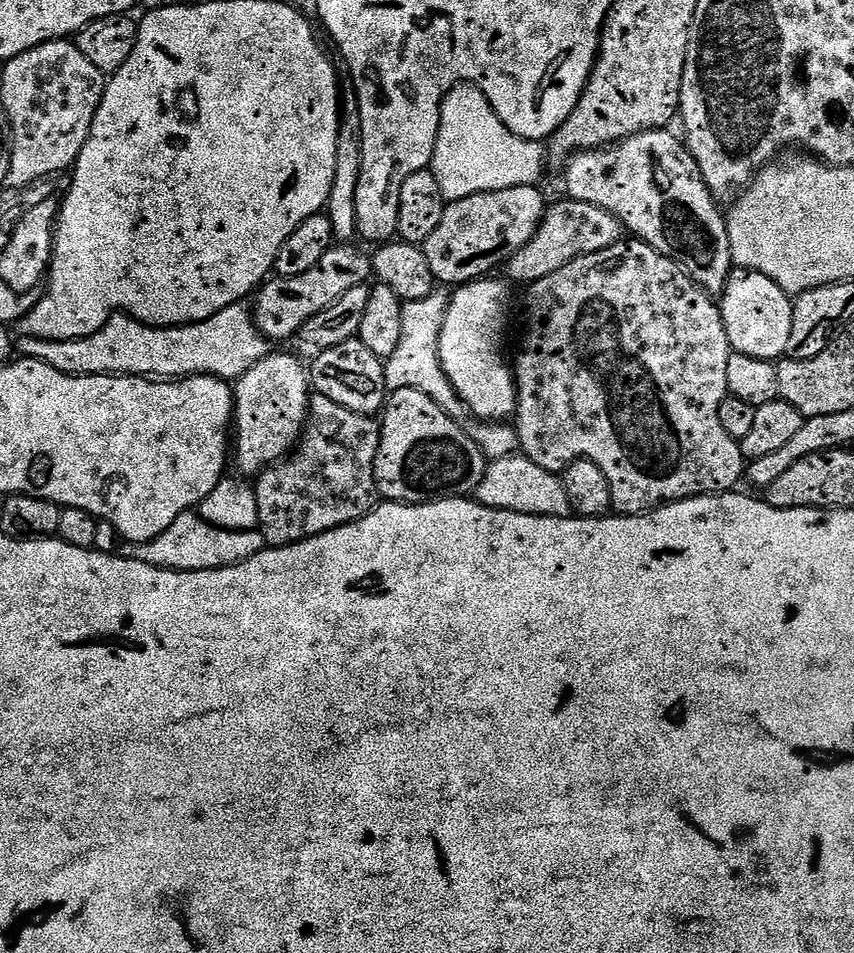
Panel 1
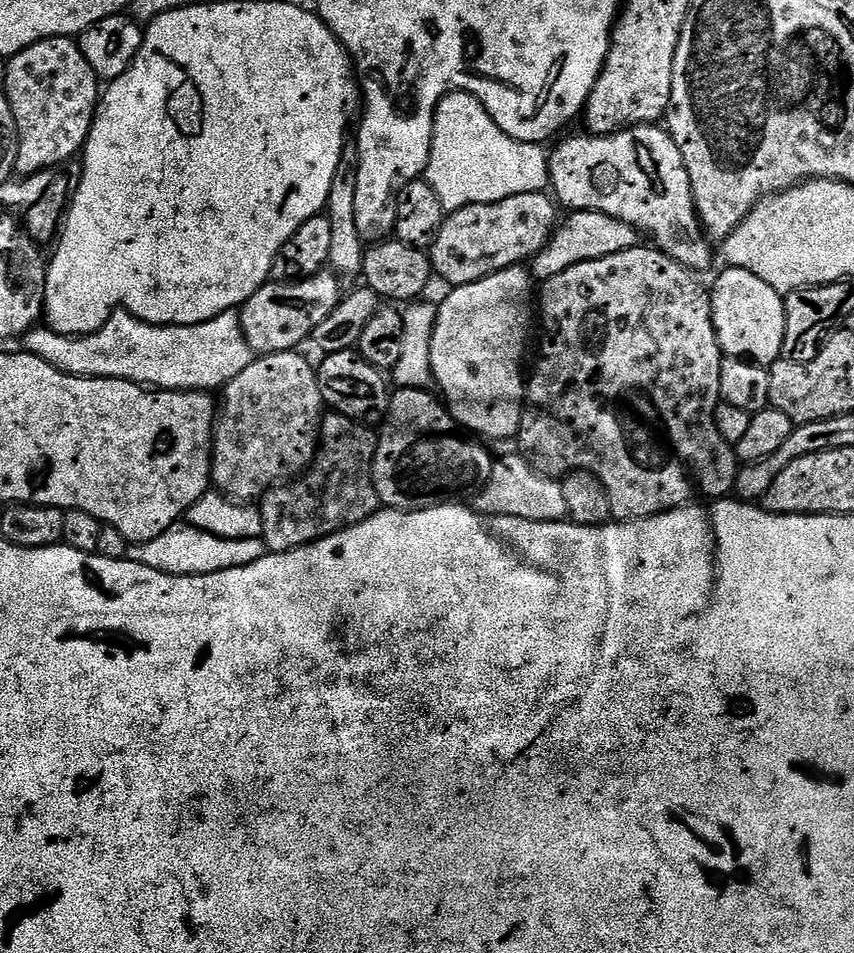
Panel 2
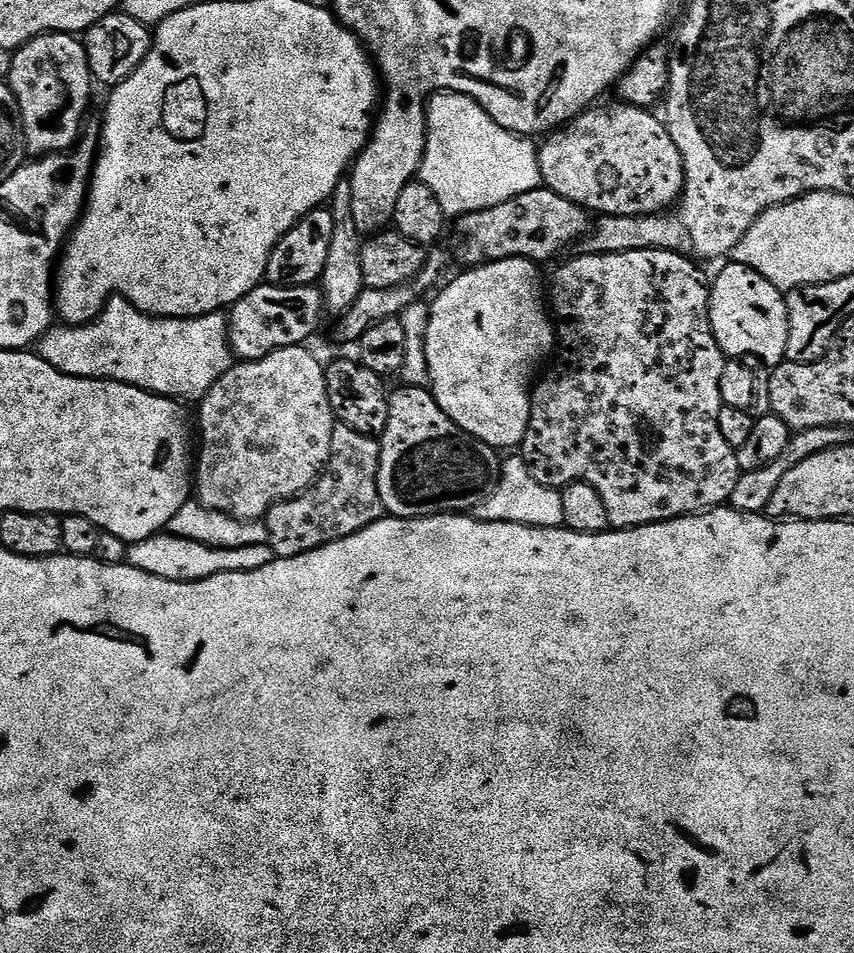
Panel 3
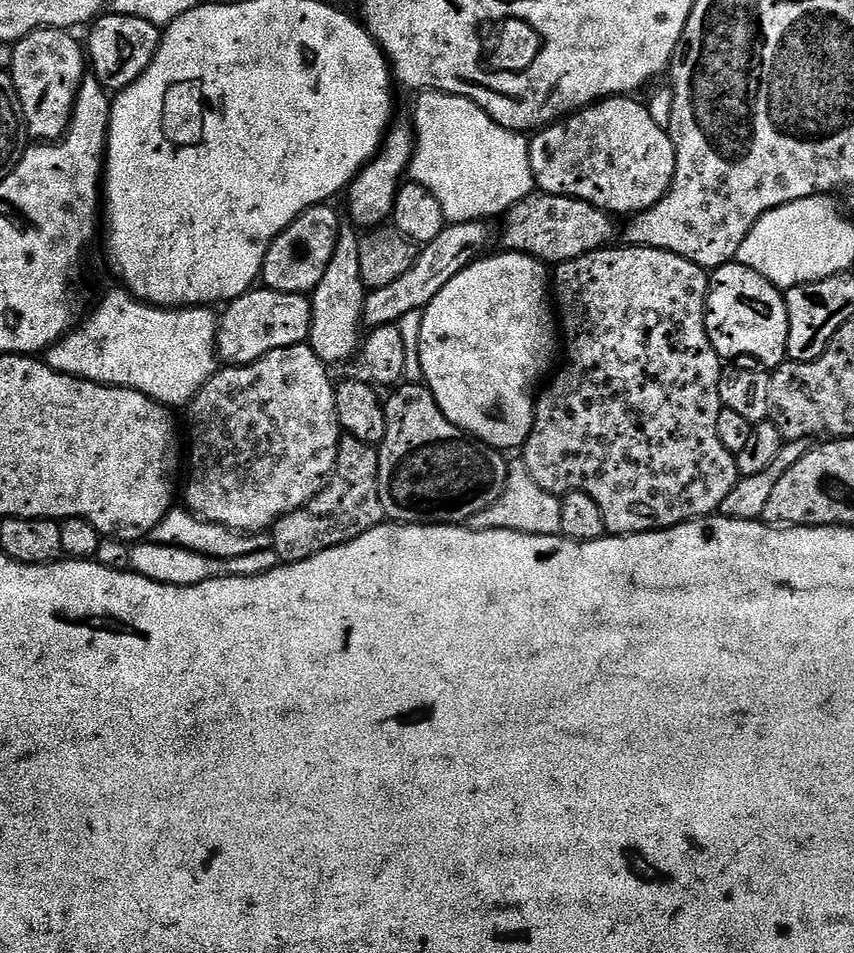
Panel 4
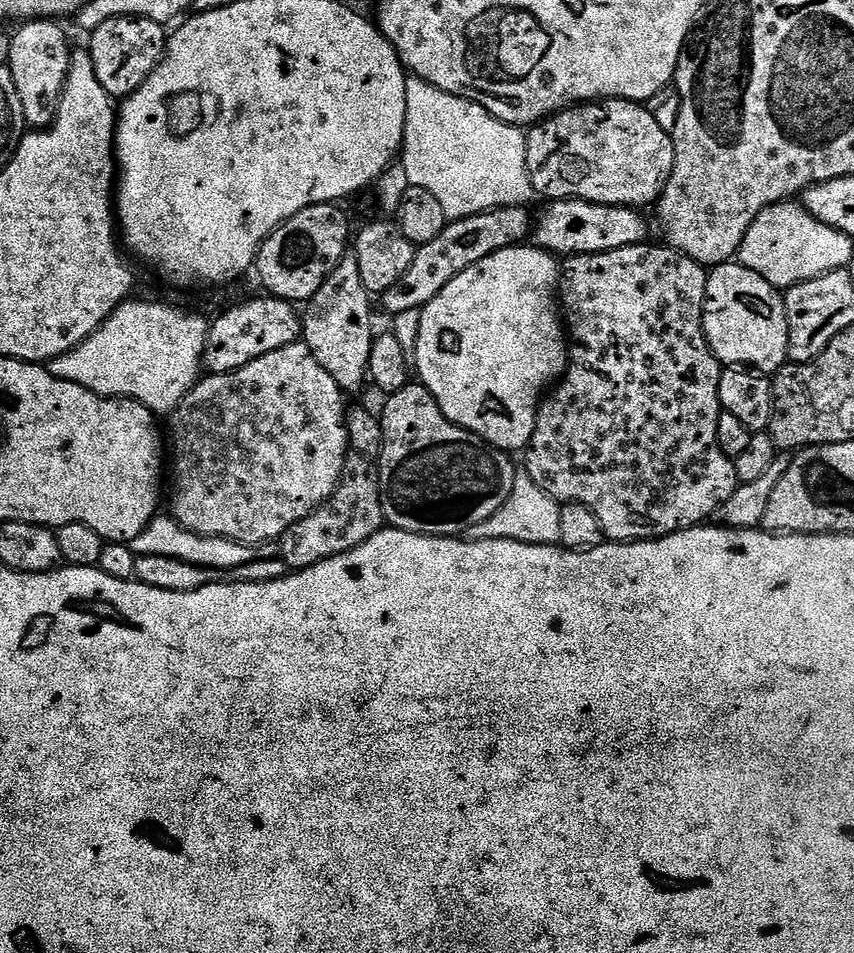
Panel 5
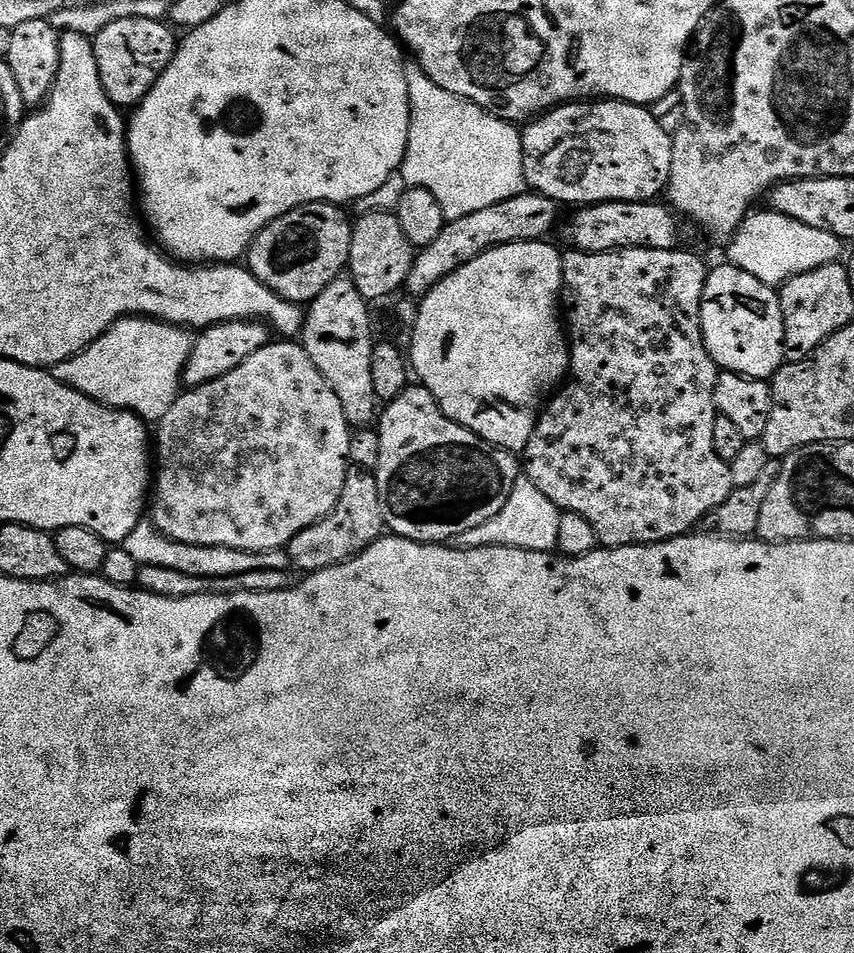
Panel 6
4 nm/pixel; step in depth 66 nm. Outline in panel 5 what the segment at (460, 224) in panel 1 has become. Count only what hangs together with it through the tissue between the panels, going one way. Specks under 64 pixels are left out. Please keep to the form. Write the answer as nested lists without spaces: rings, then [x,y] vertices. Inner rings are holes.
[[[554,200],[547,207],[541,216],[535,217],[530,240],[535,247],[543,248],[557,258],[609,252],[642,244],[649,239],[645,213],[634,208],[591,204],[585,200]]]

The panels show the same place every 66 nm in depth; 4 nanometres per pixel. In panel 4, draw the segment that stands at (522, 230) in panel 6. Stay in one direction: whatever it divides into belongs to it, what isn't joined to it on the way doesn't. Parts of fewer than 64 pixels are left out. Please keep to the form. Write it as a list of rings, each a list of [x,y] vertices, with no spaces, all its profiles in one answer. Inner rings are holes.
[[[482,220],[445,226],[442,234],[434,238],[434,242],[423,245],[419,249],[412,271],[390,282],[390,286],[371,289],[365,295],[363,327],[371,330],[387,324],[399,324],[402,318],[406,318],[406,314],[423,313],[428,303],[446,286],[446,282],[450,282],[458,273],[466,270],[485,255],[484,247],[487,246],[488,239],[492,236],[488,227],[489,225]]]

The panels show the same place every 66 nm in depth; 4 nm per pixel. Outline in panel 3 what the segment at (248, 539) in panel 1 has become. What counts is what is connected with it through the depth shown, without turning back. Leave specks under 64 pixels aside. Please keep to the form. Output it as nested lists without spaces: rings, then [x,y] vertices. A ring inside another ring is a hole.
[[[167,530],[146,538],[142,542],[134,542],[128,546],[126,563],[138,570],[146,570],[146,574],[154,574],[154,578],[166,578],[170,582],[198,582],[202,578],[214,578],[214,574],[238,574],[246,570],[259,570],[272,560],[277,559],[270,545],[238,546],[236,550],[222,550],[214,546],[202,546],[202,542],[190,542],[190,538],[178,538]]]

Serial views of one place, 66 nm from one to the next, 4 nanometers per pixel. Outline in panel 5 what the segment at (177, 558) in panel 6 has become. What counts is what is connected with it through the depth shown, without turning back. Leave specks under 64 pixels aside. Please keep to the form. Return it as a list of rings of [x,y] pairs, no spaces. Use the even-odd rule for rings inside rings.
[[[157,514],[156,517],[134,538],[130,545],[137,556],[157,556],[158,558],[178,558],[178,562],[190,562],[190,566],[202,566],[229,572],[238,566],[250,566],[250,562],[259,560],[274,560],[278,556],[275,543],[243,544],[230,538],[217,536],[203,536],[186,530],[179,522],[173,520],[171,515]]]

